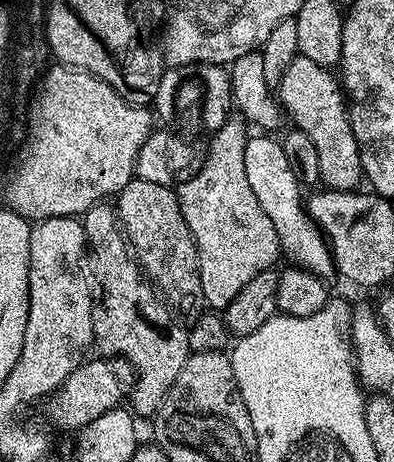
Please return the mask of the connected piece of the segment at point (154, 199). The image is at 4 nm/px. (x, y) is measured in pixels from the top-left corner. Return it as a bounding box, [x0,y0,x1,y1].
[113,179,203,309]

